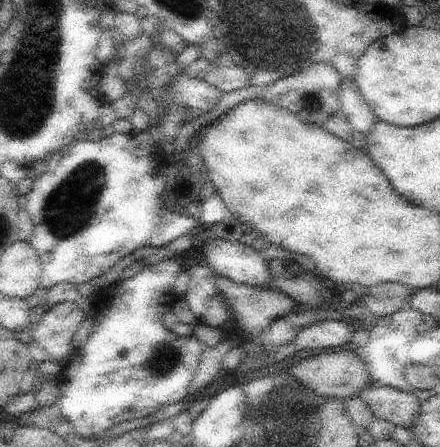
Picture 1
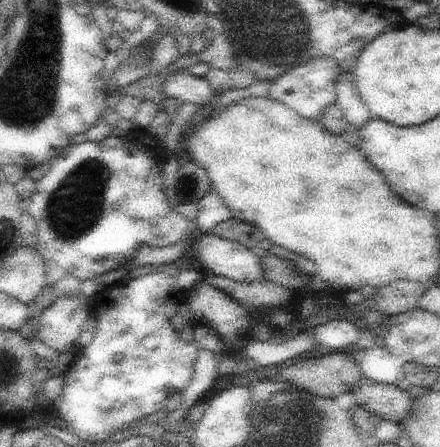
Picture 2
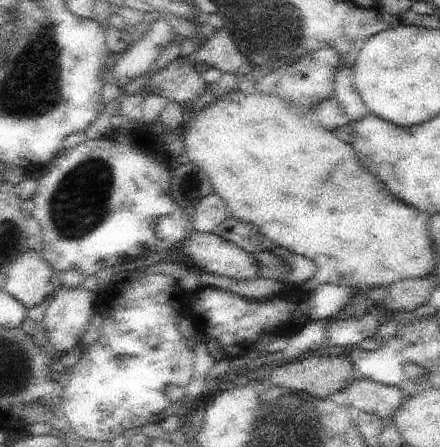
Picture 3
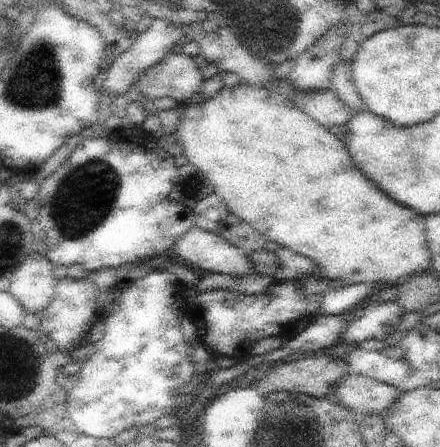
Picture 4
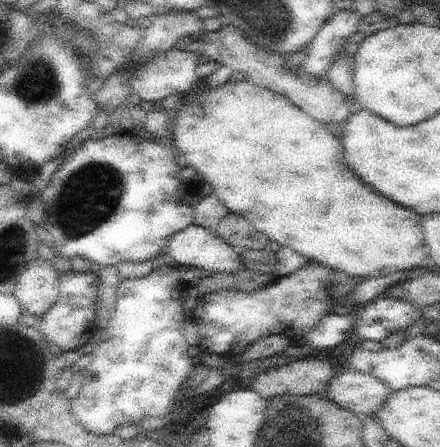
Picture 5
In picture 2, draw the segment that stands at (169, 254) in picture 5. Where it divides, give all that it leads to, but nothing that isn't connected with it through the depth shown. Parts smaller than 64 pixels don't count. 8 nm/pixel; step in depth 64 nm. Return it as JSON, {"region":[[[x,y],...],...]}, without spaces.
{"region":[[[195,234],[191,238],[191,248],[197,250],[197,256],[203,262],[205,270],[215,276],[233,280],[237,284],[265,280],[263,260],[237,242],[221,240],[213,234]]]}

